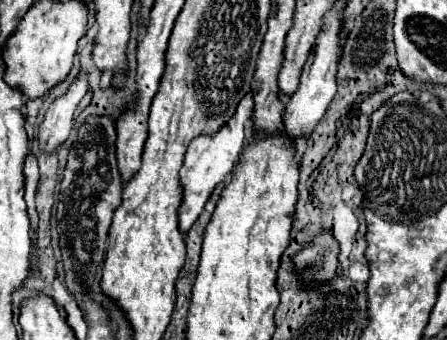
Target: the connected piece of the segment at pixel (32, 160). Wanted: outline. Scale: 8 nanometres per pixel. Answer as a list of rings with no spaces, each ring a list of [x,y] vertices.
[[[30,153],[27,155],[24,164],[25,176],[25,201],[27,204],[27,213],[30,218],[30,225],[34,232],[38,226],[38,214],[36,212],[35,193],[39,181],[39,167],[37,157]]]

